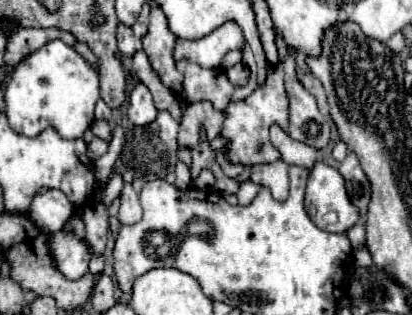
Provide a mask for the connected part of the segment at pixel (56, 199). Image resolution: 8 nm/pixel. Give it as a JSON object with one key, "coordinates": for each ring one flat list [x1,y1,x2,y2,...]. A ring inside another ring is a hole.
{"coordinates":[[45,190,33,198,27,210,27,216,35,220,35,226,47,234,61,230,71,214,73,206,61,190]]}

